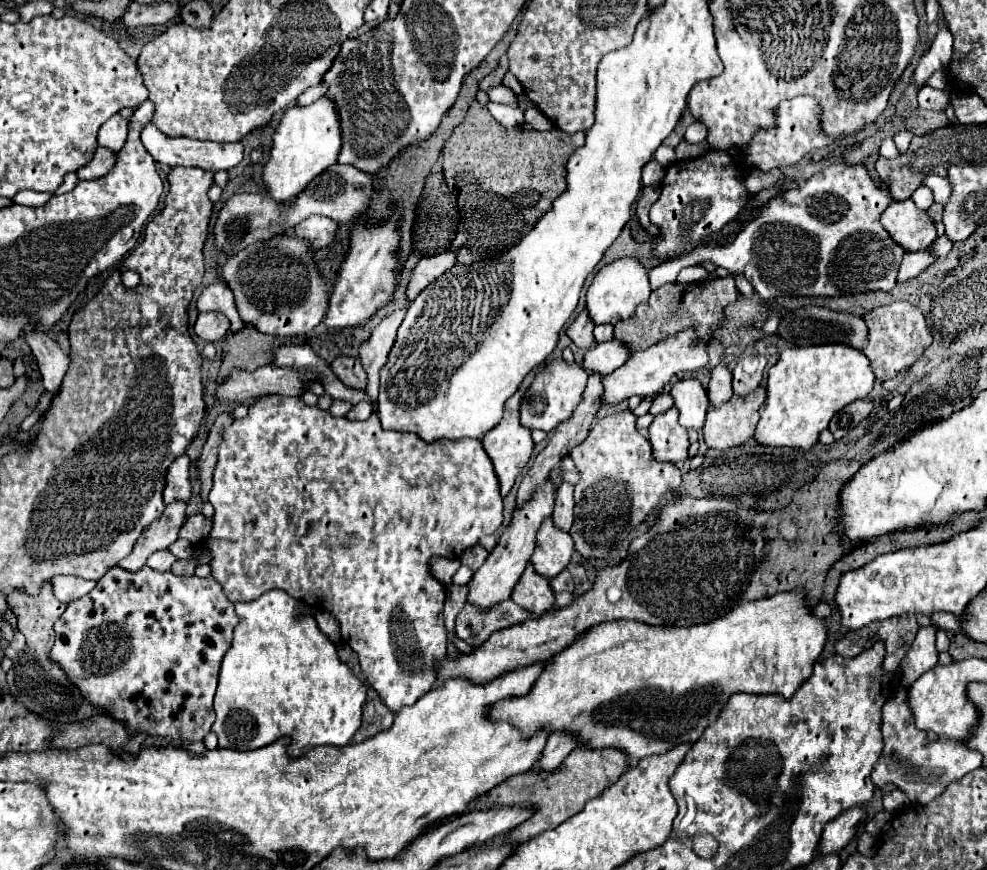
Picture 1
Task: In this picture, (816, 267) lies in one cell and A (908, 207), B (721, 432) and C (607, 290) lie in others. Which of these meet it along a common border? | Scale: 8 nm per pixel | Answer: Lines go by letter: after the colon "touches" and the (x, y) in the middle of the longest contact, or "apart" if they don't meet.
A: touches (887, 231)
B: apart
C: touches (648, 281)

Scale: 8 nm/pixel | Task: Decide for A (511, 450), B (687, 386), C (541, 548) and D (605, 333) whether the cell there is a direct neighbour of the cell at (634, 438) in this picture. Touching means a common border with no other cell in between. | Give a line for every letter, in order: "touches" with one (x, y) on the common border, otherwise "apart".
A: apart
B: apart
C: touches (572, 540)
D: apart

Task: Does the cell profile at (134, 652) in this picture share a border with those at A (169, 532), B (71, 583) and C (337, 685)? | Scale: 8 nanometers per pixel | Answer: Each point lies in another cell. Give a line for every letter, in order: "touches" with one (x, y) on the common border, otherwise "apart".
A: touches (128, 570)
B: touches (84, 594)
C: touches (221, 663)

